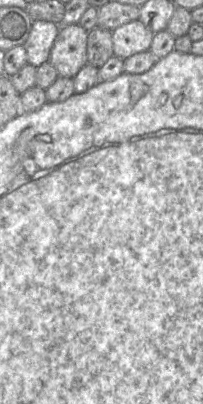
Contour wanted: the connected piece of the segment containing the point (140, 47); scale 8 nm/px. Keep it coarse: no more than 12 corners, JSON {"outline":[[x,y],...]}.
{"outline":[[140,20],[112,31],[120,59],[149,51],[153,33]]}

